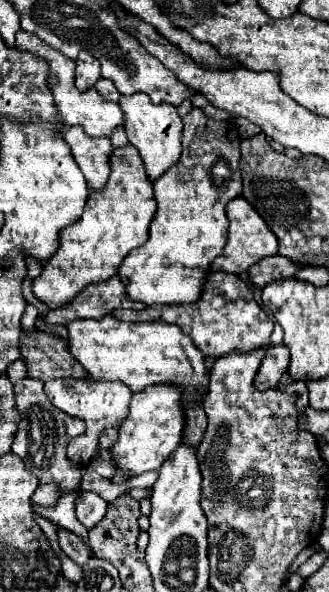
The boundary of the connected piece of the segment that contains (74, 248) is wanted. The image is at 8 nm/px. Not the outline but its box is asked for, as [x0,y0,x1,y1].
[32,145,156,309]

